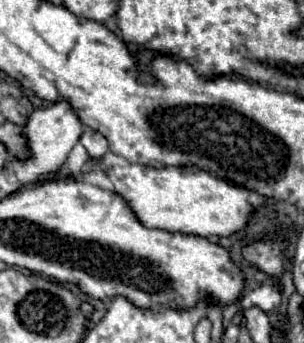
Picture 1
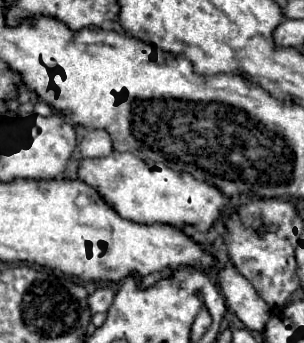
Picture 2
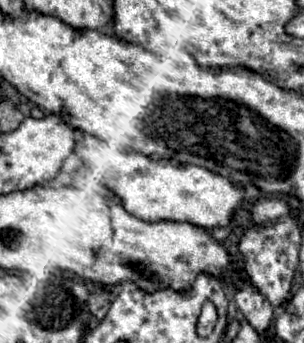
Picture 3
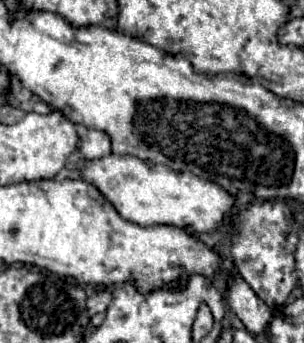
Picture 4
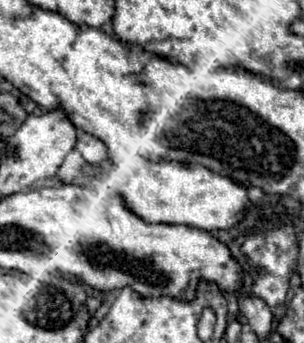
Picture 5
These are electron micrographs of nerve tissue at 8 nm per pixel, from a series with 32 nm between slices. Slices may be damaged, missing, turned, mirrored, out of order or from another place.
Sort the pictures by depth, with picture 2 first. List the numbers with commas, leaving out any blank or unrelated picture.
2, 4, 3, 5, 1

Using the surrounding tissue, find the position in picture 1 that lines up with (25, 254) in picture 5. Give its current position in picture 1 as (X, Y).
(28, 249)

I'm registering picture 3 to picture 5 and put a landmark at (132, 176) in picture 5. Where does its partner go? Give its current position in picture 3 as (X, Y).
(135, 176)

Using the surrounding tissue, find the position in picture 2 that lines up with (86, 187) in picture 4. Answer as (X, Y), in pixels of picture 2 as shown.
(86, 187)

